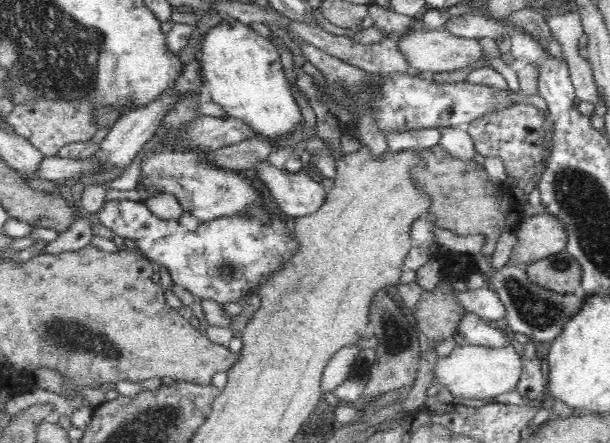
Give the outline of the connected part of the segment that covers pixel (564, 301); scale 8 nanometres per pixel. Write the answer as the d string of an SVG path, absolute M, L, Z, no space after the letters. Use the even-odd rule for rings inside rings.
M438 228L436 242L456 253L472 256L479 269L485 272L487 282L496 289L501 302L505 305L506 317L508 318L506 327L513 333L520 332L525 334L533 342L540 343L548 340L551 343L563 331L567 318L571 318L579 310L579 306L583 306L584 295L581 292L559 294L533 284L527 278L527 273L525 272L526 264L517 266L506 264L504 267L495 268L492 262L492 255L482 253L485 237L481 234L462 237L444 228Z

